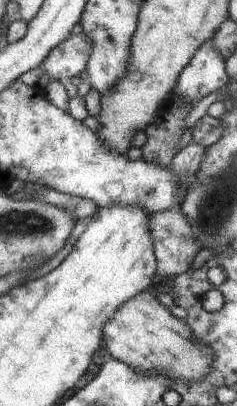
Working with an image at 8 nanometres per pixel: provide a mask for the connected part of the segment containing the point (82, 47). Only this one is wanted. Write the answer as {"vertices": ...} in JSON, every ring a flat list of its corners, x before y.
{"vertices":[[82,31,75,37,68,37,40,63,40,69,49,79,60,81,64,77,80,75,85,70,92,42,82,37]]}

